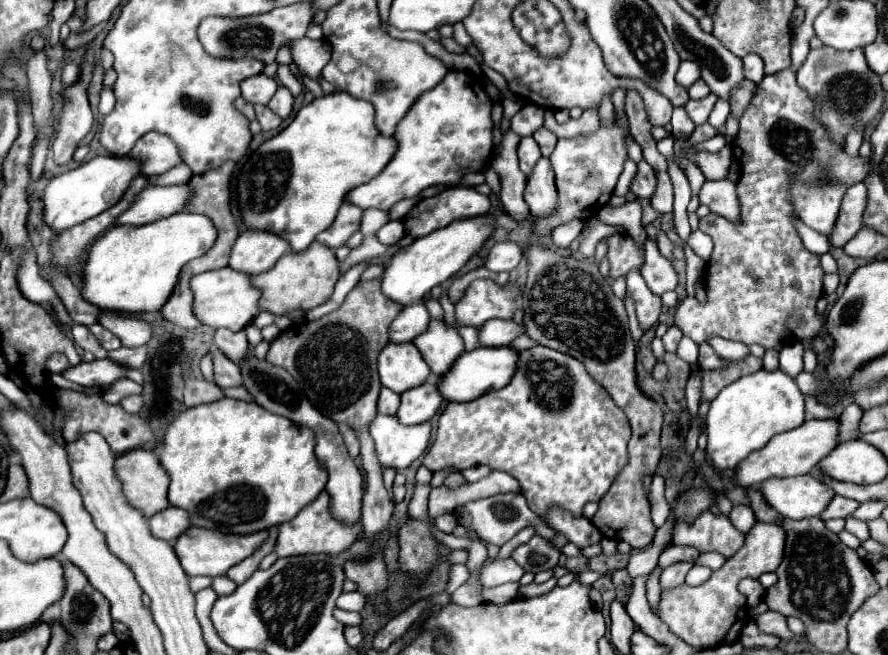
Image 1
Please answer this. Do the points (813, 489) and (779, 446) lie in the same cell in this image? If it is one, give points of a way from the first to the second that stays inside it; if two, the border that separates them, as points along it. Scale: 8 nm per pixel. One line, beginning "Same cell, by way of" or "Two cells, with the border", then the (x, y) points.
Two cells, with the border (758, 487), (763, 482), (765, 482), (765, 480), (768, 480), (772, 477), (793, 477), (811, 473)

